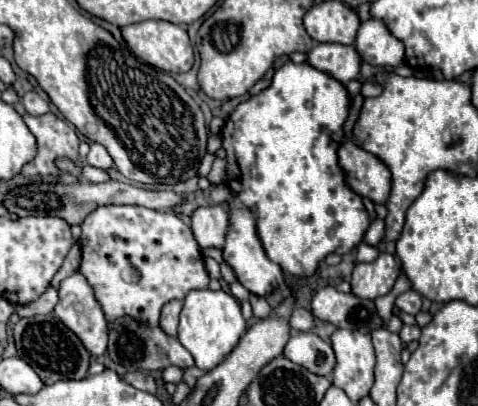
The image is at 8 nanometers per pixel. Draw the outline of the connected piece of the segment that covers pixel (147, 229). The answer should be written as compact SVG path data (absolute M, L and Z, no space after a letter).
M100 206L86 216L80 228L84 246L78 272L92 286L108 328L124 316L154 328L166 302L184 300L190 290L210 284L192 230L172 212L142 206Z

